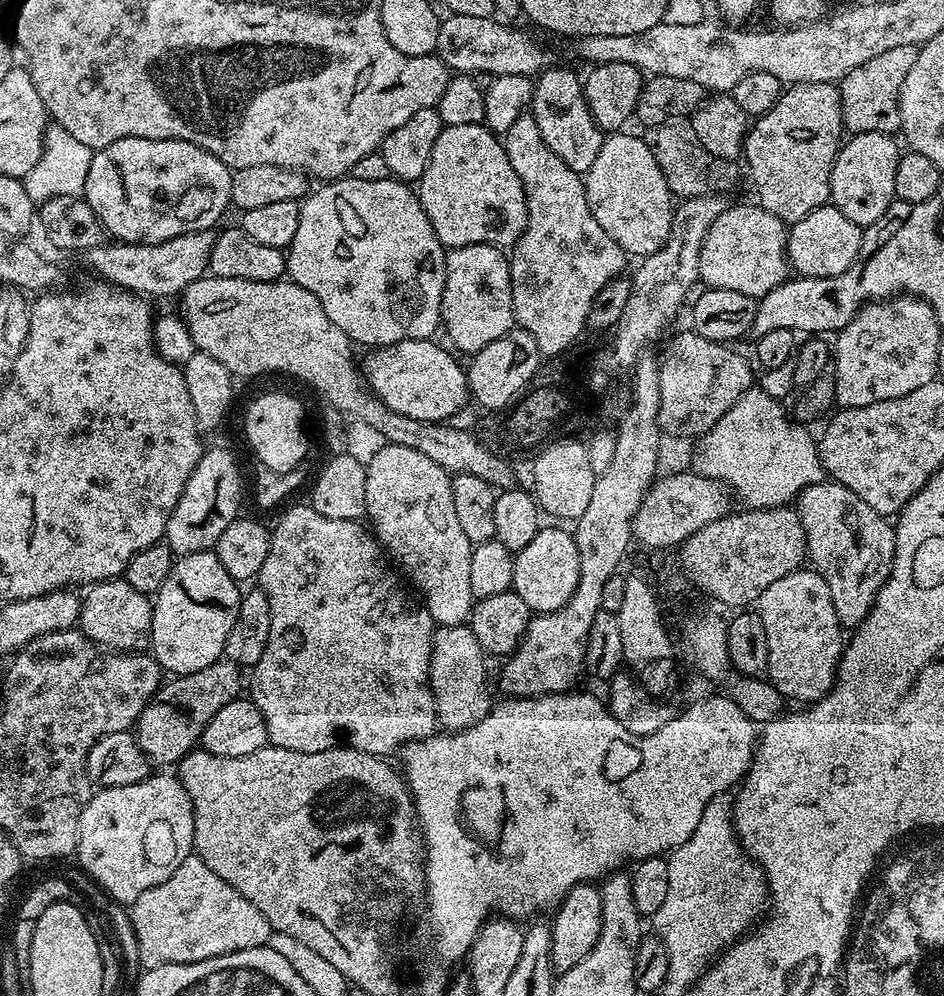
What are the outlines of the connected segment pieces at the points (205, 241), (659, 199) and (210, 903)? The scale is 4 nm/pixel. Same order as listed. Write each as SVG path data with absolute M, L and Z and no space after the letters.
M210 228L200 232L187 232L178 238L170 238L157 244L126 244L108 242L101 248L90 249L83 253L82 259L96 271L99 279L117 284L137 296L179 297L191 284L208 272L210 254L214 250L217 233Z
M612 134L605 139L603 146L598 150L598 158L594 158L594 166L590 166L590 170L583 177L584 189L586 190L586 202L590 206L590 210L594 214L594 218L598 222L598 226L602 226L602 230L606 230L606 234L610 234L610 238L614 238L614 242L629 257L643 258L654 254L666 242L667 234L670 231L671 216L674 209L674 197L669 189L666 178L662 174L662 170L658 166L658 162L654 158L654 154L648 149L647 143L643 139L640 140L636 136L620 136L624 134Z
M195 854L187 856L166 882L138 894L130 912L136 952L148 970L171 964L203 964L206 958L268 944L274 935L258 906L242 898L234 886L222 882Z

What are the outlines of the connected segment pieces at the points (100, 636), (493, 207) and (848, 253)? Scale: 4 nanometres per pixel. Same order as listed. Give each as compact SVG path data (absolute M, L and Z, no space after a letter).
M122 578L101 580L83 593L80 602L79 631L105 650L143 653L152 643L153 601Z
M484 124L441 127L438 134L438 142L434 142L434 148L430 150L430 160L426 162L426 170L418 182L418 195L421 206L426 210L426 218L430 218L430 222L434 226L434 234L440 240L441 244L444 245L445 249L448 250L470 246L471 244L493 244L495 248L501 250L511 249L512 245L516 244L522 234L526 218L528 217L522 182L518 178L518 174L514 174L514 166L510 166L510 158L506 158L506 150L503 143L498 139L497 133L490 131Z
M831 203L824 204L787 229L788 263L802 276L826 278L847 272L855 265L856 257L862 251L860 232L861 225L850 222L846 214L842 214Z

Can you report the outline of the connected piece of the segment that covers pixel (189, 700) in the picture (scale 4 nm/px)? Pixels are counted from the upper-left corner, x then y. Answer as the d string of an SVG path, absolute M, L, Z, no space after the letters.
M221 658L202 670L176 676L169 679L172 680L169 683L163 683L134 726L137 744L147 755L149 763L177 765L201 741L210 718L227 702L239 699L242 686L240 675L242 670L239 665Z

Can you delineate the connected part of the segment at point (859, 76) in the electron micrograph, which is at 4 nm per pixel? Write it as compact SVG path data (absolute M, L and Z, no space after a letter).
M894 46L894 50L886 50L870 58L870 62L862 62L862 66L850 70L850 74L838 81L842 124L849 133L900 132L902 82L906 82L906 74L910 74L910 66L914 66L919 53L917 46Z

